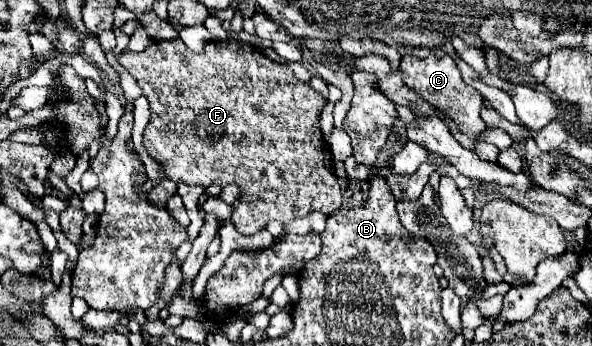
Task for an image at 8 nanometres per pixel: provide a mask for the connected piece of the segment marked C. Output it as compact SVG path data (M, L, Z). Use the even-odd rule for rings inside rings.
M446 54L442 58L436 58L436 56L428 56L428 58L404 56L400 62L400 68L406 74L406 84L410 84L414 90L418 90L424 96L424 100L428 100L432 106L436 106L444 114L444 118L452 118L456 122L456 128L454 128L454 122L448 126L450 126L450 132L458 138L458 142L464 148L474 150L476 136L486 128L486 122L480 116L482 96L476 88L468 86L462 80L456 62Z

